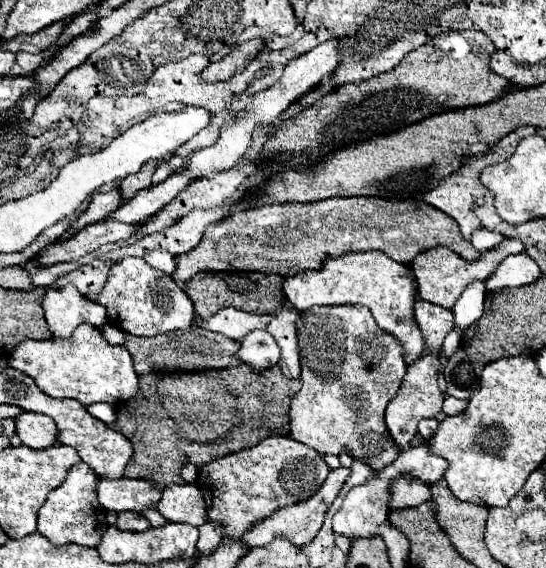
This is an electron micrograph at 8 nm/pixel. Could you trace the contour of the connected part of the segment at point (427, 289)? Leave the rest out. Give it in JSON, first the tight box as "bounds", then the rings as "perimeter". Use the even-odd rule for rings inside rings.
{"bounds":[412,238,526,310],"perimeter":[[[504,238],[492,250],[480,252],[480,258],[474,262],[460,258],[458,254],[454,254],[450,248],[444,248],[444,246],[426,250],[426,252],[418,254],[418,258],[414,258],[414,262],[412,262],[412,270],[414,270],[416,282],[418,282],[418,296],[426,302],[432,302],[432,304],[438,304],[446,310],[452,310],[456,300],[460,298],[460,294],[466,290],[466,286],[470,286],[476,280],[486,280],[506,256],[520,254],[524,250],[526,250],[526,246],[518,238]]]}

